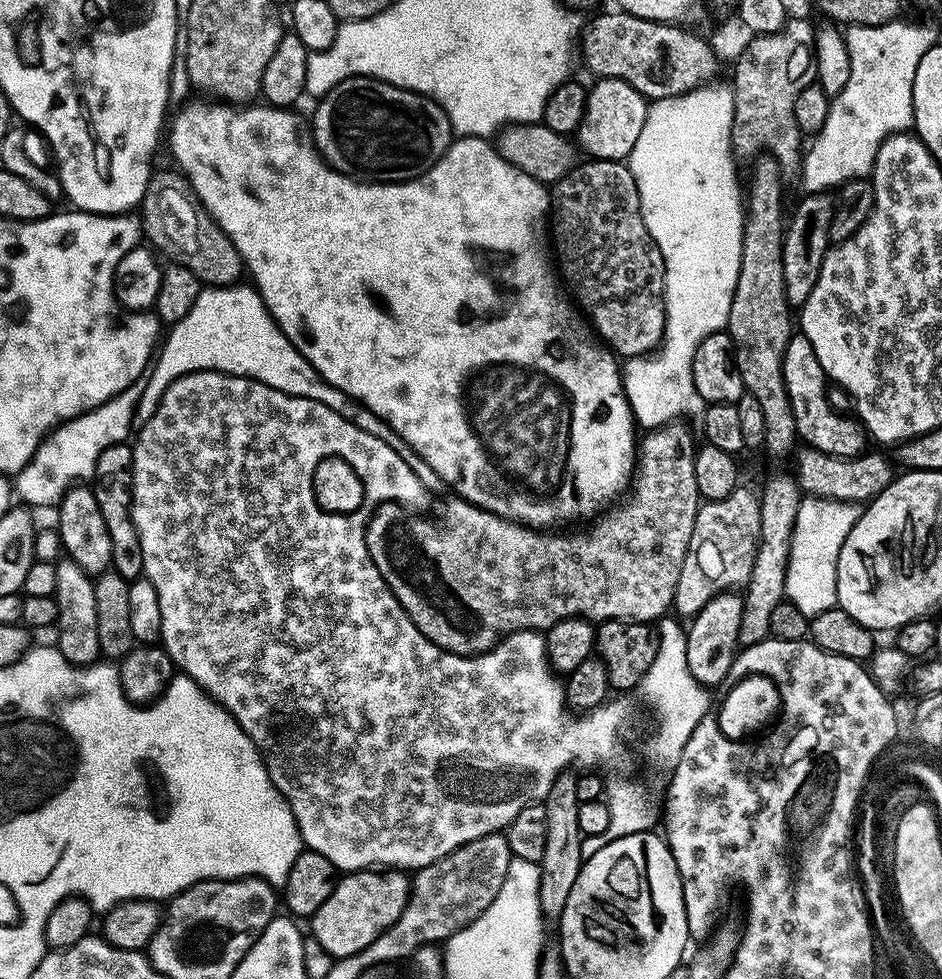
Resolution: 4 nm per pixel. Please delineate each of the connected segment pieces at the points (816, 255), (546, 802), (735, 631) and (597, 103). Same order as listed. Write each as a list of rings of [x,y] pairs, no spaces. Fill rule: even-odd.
[[[814,192],[805,195],[804,201],[797,206],[796,210],[791,211],[790,217],[787,219],[786,227],[784,229],[784,249],[782,250],[782,266],[784,267],[784,281],[786,282],[786,298],[788,299],[789,305],[799,306],[806,302],[806,298],[810,298],[810,290],[814,290],[814,282],[818,282],[818,270],[822,270],[822,262],[824,261],[824,256],[828,253],[830,247],[830,226],[832,225],[832,214],[834,211],[834,200],[828,192]]]
[[[571,771],[563,772],[554,782],[554,786],[550,786],[550,794],[546,794],[542,803],[546,810],[546,842],[542,858],[538,861],[540,866],[538,898],[545,921],[556,922],[559,921],[566,906],[566,898],[570,898],[570,890],[574,890],[574,878],[578,878],[580,866],[586,859],[578,826],[578,810],[581,803],[578,798],[576,776]]]
[[[739,591],[720,592],[710,602],[706,602],[706,606],[702,606],[700,613],[691,617],[687,625],[686,666],[690,666],[690,674],[694,674],[697,682],[709,690],[715,689],[715,684],[728,680],[728,671],[741,647],[740,627],[743,609],[744,598]]]
[[[600,78],[595,83],[588,88],[586,110],[574,133],[575,139],[593,160],[627,161],[634,150],[634,142],[638,142],[638,134],[642,134],[644,129],[649,101],[624,80]]]

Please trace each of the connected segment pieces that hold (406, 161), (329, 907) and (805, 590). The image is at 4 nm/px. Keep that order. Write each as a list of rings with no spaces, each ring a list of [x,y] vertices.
[[[348,76],[338,82],[319,101],[320,104],[310,116],[310,131],[316,141],[316,151],[324,157],[335,172],[365,182],[399,182],[415,180],[430,170],[444,157],[444,152],[454,139],[452,124],[439,104],[421,96],[388,84],[385,80],[374,80],[370,76]]]
[[[361,868],[358,872],[341,875],[334,886],[334,894],[330,894],[330,898],[326,898],[326,902],[322,902],[322,906],[318,906],[318,910],[311,916],[310,934],[318,942],[322,942],[322,950],[329,952],[336,960],[358,954],[358,950],[366,950],[366,946],[370,946],[370,942],[374,942],[378,934],[398,922],[408,901],[409,887],[409,873],[399,868]]]
[[[805,495],[798,506],[798,518],[792,527],[792,545],[788,555],[786,570],[786,600],[798,608],[805,616],[811,618],[822,614],[822,610],[837,607],[836,571],[838,554],[846,534],[854,530],[861,509],[845,500],[827,500],[821,496]]]

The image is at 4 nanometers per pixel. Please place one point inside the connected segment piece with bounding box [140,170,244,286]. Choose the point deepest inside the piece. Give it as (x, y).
(174, 221)

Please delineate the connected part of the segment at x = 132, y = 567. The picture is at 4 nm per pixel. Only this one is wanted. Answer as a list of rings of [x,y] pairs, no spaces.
[[[125,442],[106,446],[97,458],[90,481],[92,493],[98,498],[98,510],[102,510],[102,518],[106,521],[106,531],[110,533],[111,571],[122,574],[122,578],[129,582],[144,575],[142,562],[142,538],[138,538],[138,530],[134,526],[132,517],[132,444]]]

